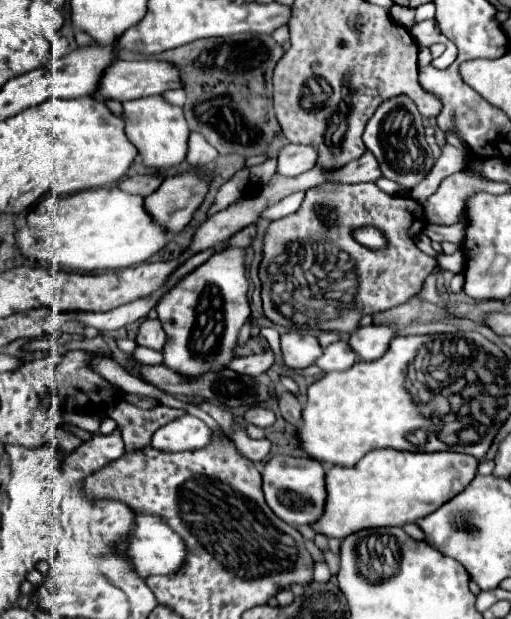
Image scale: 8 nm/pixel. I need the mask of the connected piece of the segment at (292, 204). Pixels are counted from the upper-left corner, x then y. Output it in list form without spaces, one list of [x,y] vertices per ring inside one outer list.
[[[299,191],[297,193],[290,194],[286,196],[284,200],[280,200],[278,204],[274,204],[272,208],[268,208],[262,218],[270,218],[270,220],[278,220],[278,218],[284,218],[292,212],[296,212],[300,208],[300,202],[303,201],[305,192]]]

